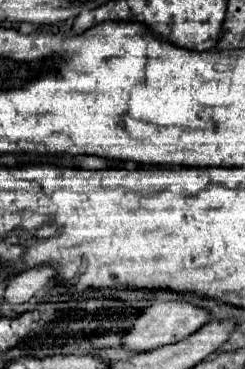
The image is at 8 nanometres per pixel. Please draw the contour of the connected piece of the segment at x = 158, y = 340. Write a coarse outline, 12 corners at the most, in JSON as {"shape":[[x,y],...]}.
{"shape":[[185,300],[153,302],[123,348],[147,352],[179,342],[211,320]]}

